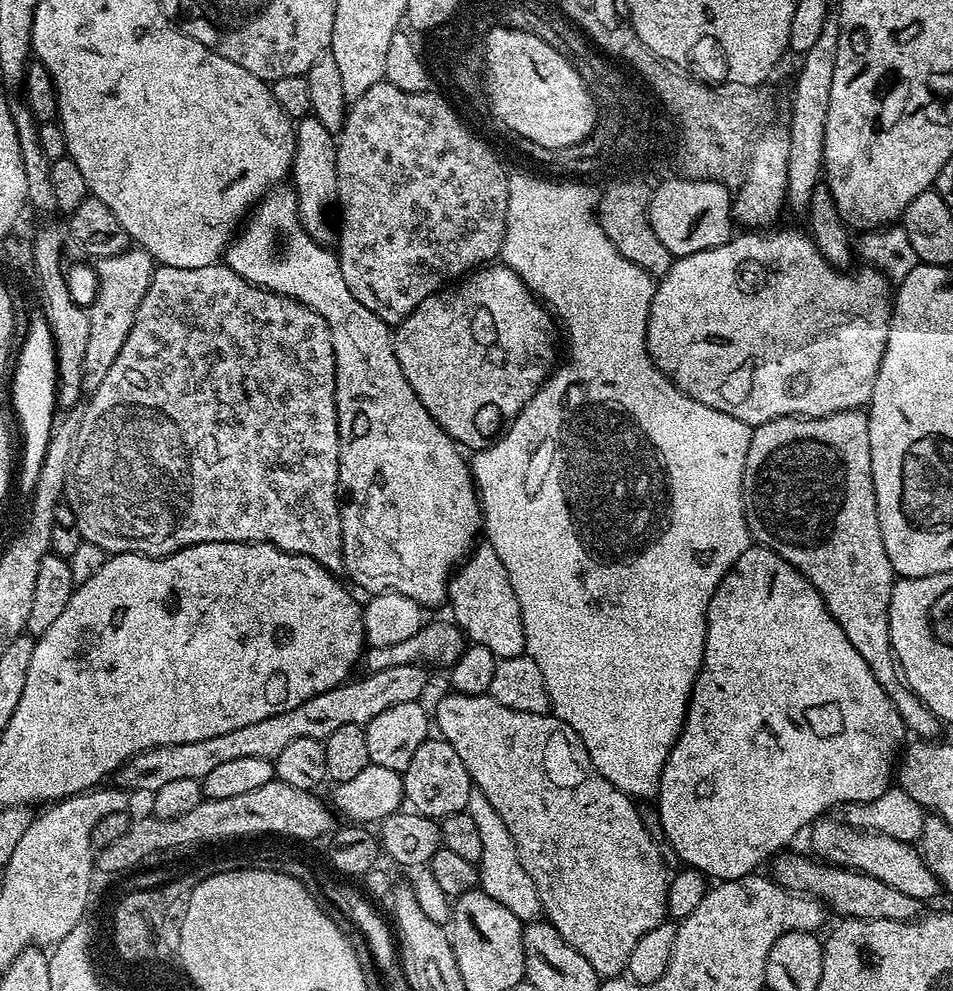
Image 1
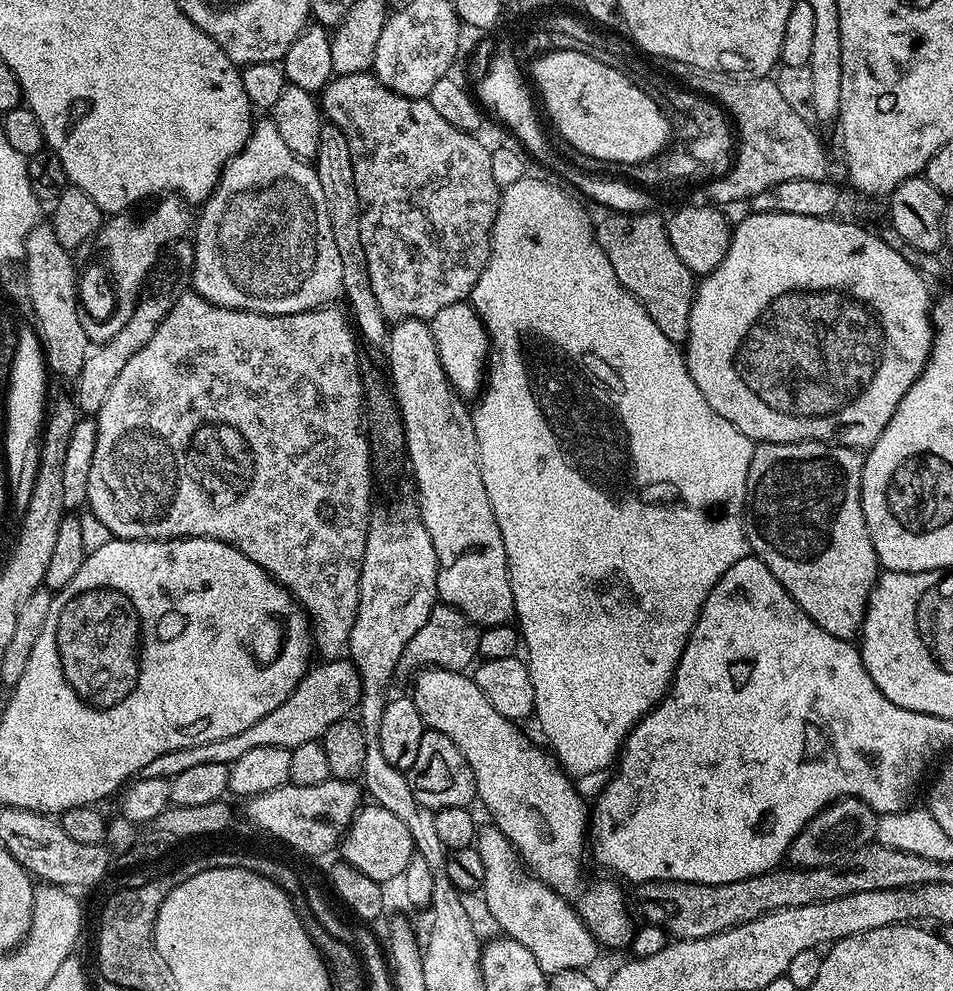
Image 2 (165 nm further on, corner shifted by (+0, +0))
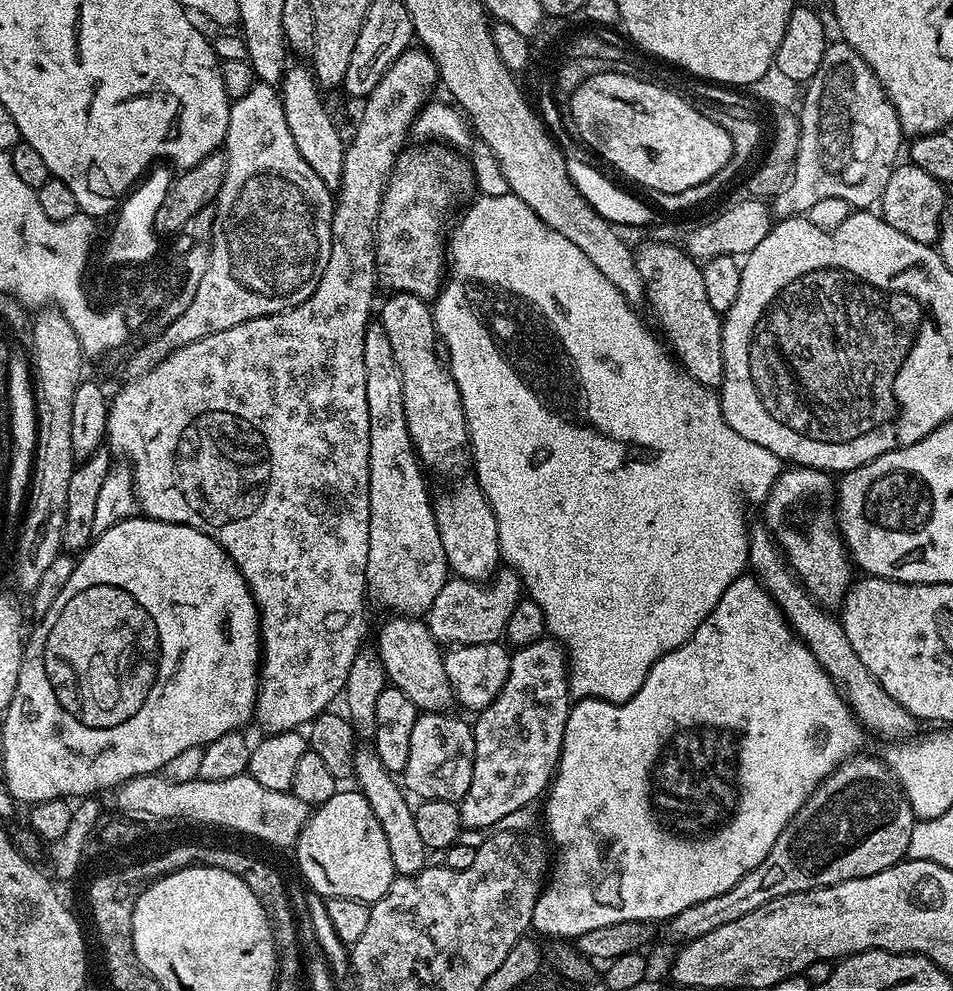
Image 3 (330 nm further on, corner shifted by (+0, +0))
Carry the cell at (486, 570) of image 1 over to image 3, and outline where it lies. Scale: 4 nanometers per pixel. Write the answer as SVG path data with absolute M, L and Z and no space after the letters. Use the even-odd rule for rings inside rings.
M393 292L387 298L389 300L381 308L379 305L378 323L390 338L394 362L398 362L398 374L402 374L402 402L408 433L421 465L429 473L445 472L452 479L448 489L434 500L438 534L442 538L442 550L446 550L446 562L459 579L487 582L502 564L498 522L475 475L460 476L467 468L469 471L472 464L468 423L458 386L438 351L436 323L429 301L405 292Z

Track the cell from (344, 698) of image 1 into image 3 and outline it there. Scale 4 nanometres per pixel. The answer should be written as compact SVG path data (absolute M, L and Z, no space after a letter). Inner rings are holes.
M504 566L487 582L450 578L438 590L438 598L428 607L428 632L441 646L486 644L497 642L506 630L506 621L522 598L520 575Z

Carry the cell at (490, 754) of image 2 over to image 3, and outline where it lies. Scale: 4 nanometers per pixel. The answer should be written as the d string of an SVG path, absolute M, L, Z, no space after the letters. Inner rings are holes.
M392 614L387 618L389 620L381 626L374 645L380 665L384 668L387 683L402 690L421 713L451 709L454 695L444 666L445 653L428 632L427 623L420 618L399 614Z

